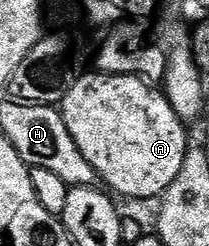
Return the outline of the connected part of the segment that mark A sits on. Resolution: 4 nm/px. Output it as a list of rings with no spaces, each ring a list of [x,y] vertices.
[[[88,74],[82,80],[74,79],[70,83],[64,102],[59,106],[75,146],[91,162],[106,189],[112,190],[118,197],[130,196],[133,200],[149,200],[152,196],[164,197],[165,191],[175,182],[183,170],[183,162],[191,147],[189,136],[185,133],[186,121],[178,118],[164,91],[150,86],[137,76],[106,76]]]

